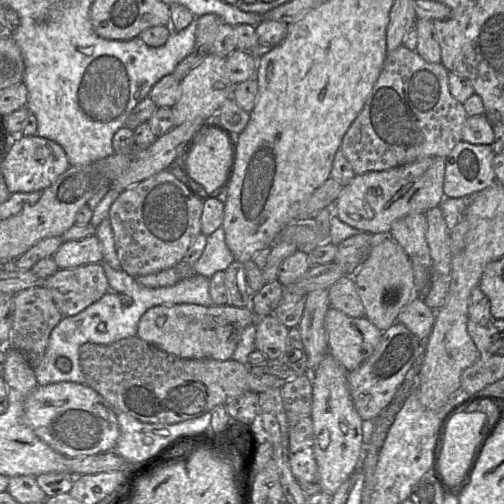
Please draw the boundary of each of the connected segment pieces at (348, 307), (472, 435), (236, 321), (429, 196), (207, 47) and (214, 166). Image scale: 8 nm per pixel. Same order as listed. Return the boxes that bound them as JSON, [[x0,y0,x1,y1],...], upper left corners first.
[[328,276,365,318],[439,409,489,484],[137,305,258,361],[334,157,445,234],[173,14,224,79],[184,126,229,191]]

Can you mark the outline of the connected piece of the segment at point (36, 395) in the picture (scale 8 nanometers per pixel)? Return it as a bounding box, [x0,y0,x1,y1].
[24,382,119,457]

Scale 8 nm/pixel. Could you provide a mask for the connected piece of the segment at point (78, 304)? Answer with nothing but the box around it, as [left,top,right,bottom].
[42,263,109,316]

